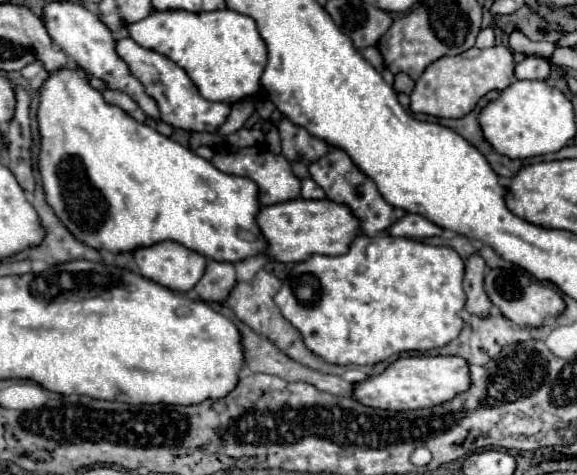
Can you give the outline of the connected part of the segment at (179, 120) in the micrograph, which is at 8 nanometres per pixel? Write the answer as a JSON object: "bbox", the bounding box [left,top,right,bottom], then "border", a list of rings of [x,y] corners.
{"bbox":[116,37,230,133],"border":[[[130,37],[120,39],[116,45],[118,55],[128,63],[130,71],[134,77],[138,77],[148,95],[152,95],[160,107],[160,119],[166,121],[172,127],[184,129],[184,131],[208,131],[214,133],[230,115],[230,105],[228,103],[214,103],[214,101],[206,101],[204,97],[200,97],[198,87],[192,83],[192,79],[186,75],[186,71],[182,67],[178,67],[174,61],[170,61],[168,57],[144,49],[140,47],[136,41],[132,41]]]}

